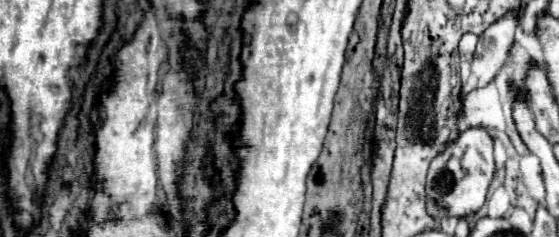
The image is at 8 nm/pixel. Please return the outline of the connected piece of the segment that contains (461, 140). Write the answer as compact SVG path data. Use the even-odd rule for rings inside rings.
M470 127L464 133L460 133L460 137L430 163L426 181L428 199L436 201L440 207L446 209L444 217L466 217L470 213L476 213L486 201L486 193L494 171L494 139L484 127Z

